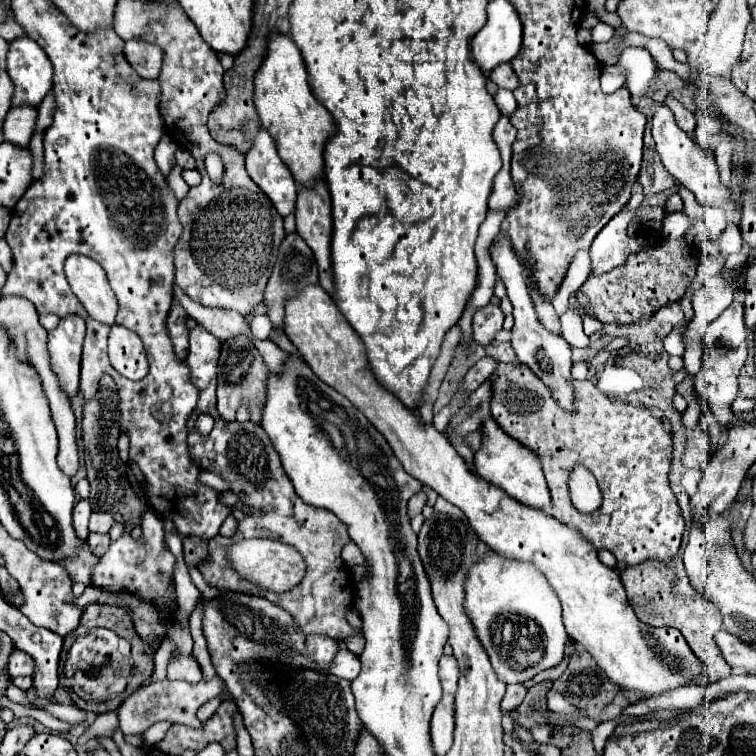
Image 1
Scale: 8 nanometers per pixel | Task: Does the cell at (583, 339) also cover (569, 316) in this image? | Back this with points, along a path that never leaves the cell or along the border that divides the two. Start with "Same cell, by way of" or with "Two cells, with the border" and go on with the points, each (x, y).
Same cell, by way of (576, 328)

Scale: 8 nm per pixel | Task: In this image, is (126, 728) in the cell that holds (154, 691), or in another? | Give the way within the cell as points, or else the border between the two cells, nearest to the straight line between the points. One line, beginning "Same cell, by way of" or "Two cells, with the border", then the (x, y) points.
Same cell, by way of (139, 708)

